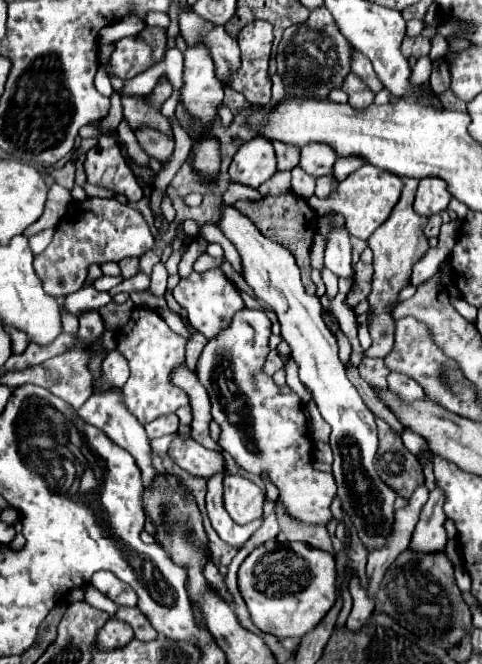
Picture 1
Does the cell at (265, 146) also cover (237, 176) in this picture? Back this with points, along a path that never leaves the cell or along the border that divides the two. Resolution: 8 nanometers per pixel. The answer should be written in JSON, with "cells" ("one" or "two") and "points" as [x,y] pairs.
{"cells":"one","points":[[256,156],[243,177]]}

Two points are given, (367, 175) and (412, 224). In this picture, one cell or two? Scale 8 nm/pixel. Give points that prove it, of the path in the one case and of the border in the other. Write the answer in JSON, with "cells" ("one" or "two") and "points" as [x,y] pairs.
{"cells":"two","points":[[368,241],[368,238],[388,220],[394,206],[398,203],[404,187],[402,177]]}

